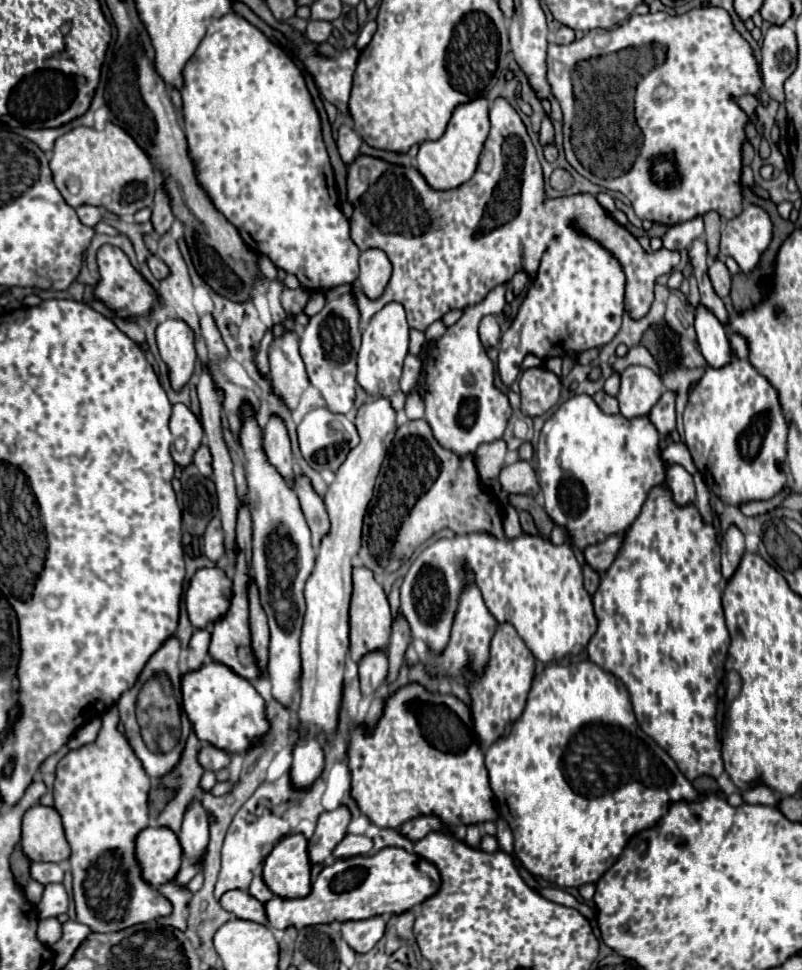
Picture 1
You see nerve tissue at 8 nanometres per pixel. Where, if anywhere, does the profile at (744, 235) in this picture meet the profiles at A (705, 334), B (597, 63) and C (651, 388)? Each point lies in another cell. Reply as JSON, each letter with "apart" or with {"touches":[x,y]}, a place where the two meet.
{"A":"apart","B":{"touches":[736,215]},"C":"apart"}

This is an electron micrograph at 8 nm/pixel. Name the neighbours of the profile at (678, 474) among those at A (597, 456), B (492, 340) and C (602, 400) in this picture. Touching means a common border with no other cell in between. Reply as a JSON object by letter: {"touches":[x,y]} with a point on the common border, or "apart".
{"A":{"touches":[665,475]},"B":"apart","C":"apart"}

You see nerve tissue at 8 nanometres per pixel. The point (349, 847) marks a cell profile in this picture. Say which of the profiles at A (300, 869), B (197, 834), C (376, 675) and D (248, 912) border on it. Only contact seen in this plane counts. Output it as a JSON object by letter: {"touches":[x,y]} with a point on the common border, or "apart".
{"A":"apart","B":"apart","C":"apart","D":"apart"}

